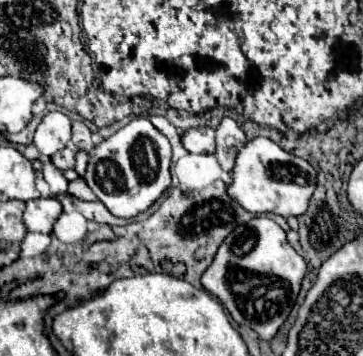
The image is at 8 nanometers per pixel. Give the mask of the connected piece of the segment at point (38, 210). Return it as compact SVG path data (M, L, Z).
M32 199L26 203L26 211L24 211L24 223L28 227L28 231L36 231L36 233L52 233L52 225L58 219L58 215L62 213L62 205L58 203L58 199Z

